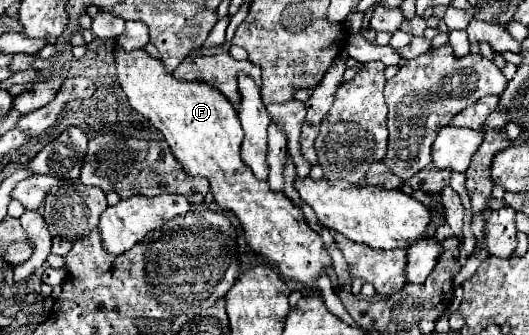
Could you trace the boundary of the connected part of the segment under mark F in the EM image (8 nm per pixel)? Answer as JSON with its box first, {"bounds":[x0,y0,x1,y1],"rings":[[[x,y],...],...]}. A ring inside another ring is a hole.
{"bounds":[114,47,332,285],"rings":[[[114,47],[114,61],[116,61],[118,83],[120,83],[122,91],[126,93],[132,109],[136,109],[140,115],[144,115],[152,123],[152,127],[156,127],[164,135],[174,157],[180,161],[180,165],[184,167],[184,171],[188,175],[206,177],[210,181],[214,201],[220,207],[232,211],[240,219],[240,223],[244,227],[246,243],[258,255],[262,255],[268,261],[268,265],[278,269],[278,273],[284,279],[298,281],[304,285],[314,285],[318,275],[326,273],[326,267],[332,265],[332,259],[322,245],[322,237],[314,229],[310,229],[302,211],[284,193],[270,191],[270,185],[266,181],[254,179],[254,173],[246,167],[246,163],[242,163],[240,143],[242,143],[244,131],[238,123],[238,117],[236,117],[232,103],[220,91],[214,91],[214,87],[206,87],[206,83],[192,83],[192,81],[174,79],[174,75],[170,71],[166,71],[164,63],[160,59],[148,55],[146,51],[126,53],[120,47]]]}

